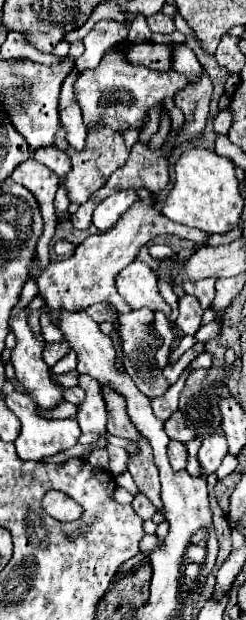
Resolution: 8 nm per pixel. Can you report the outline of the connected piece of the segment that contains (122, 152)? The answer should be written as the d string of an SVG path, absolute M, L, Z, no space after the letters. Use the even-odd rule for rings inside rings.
M60 126L55 135L54 143L58 149L65 151L71 158L72 170L68 172L66 180L64 180L64 186L68 190L68 196L70 196L70 202L76 202L76 204L84 204L88 202L88 198L106 184L106 180L112 176L114 170L122 168L128 160L128 150L124 146L124 136L108 126L98 126L98 128L90 128L88 130L88 136L86 136L86 146L84 150L74 150L66 141L66 131L64 126ZM106 138L114 138L114 142L106 140Z

